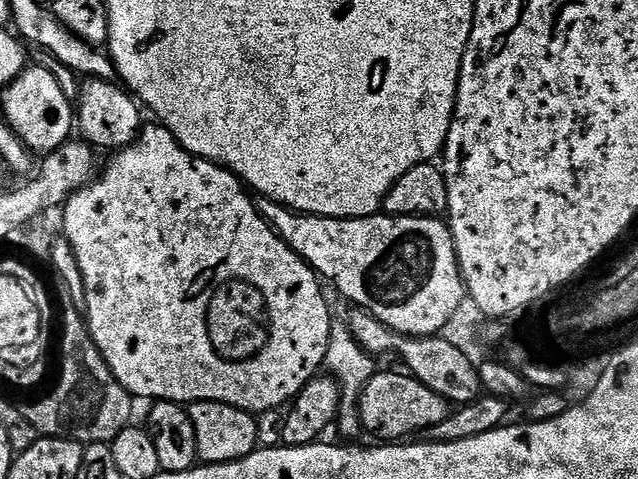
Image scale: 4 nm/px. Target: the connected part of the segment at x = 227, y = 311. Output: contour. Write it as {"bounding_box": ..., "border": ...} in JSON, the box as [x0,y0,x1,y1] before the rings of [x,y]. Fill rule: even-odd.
{"bounding_box":[60,122,332,414],"border":[[[157,122],[143,123],[137,140],[111,156],[114,157],[107,162],[106,169],[103,172],[101,169],[89,184],[71,193],[60,209],[62,232],[65,240],[70,243],[83,276],[87,296],[84,311],[86,324],[111,374],[131,397],[143,396],[153,402],[170,400],[173,404],[189,406],[199,404],[202,400],[211,400],[251,414],[270,412],[273,408],[285,409],[302,393],[304,385],[319,375],[328,354],[332,319],[318,273],[305,260],[301,260],[278,237],[273,227],[262,219],[255,201],[250,201],[251,193],[234,173],[184,150],[164,125]]]}

